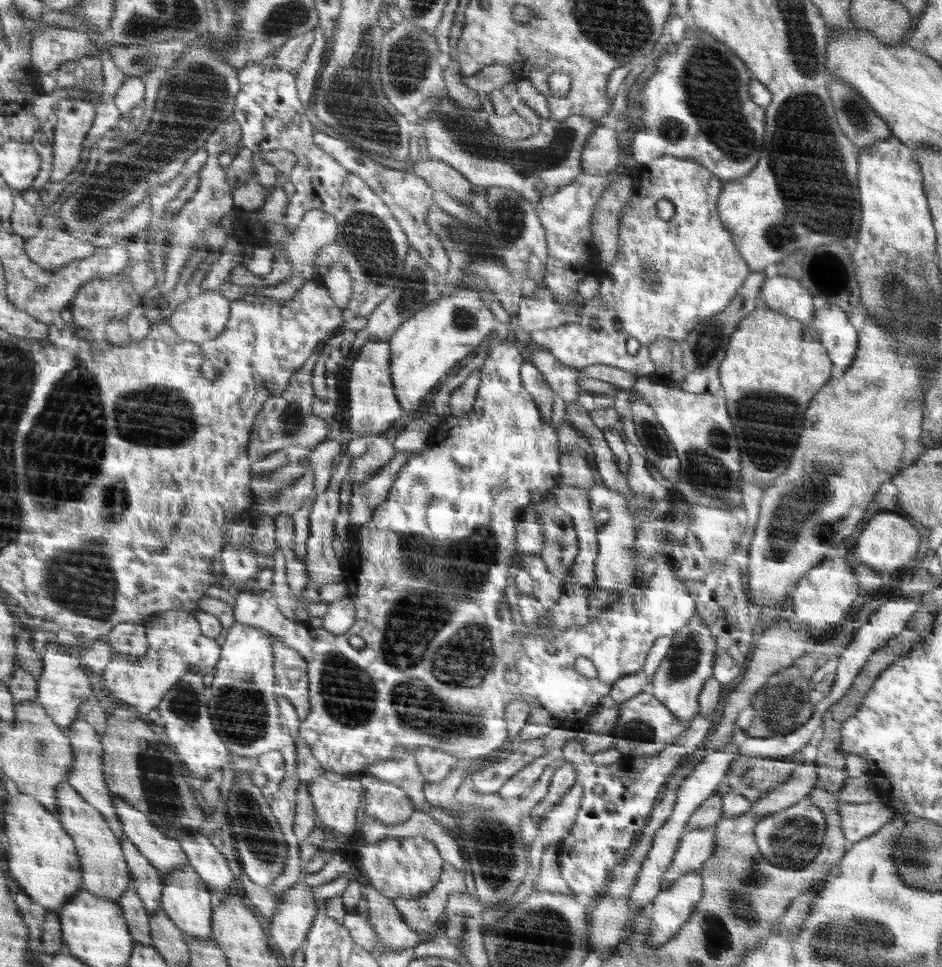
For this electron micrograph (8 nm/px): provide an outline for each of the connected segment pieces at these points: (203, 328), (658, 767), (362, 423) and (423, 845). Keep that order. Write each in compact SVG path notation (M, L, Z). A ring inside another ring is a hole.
M215 289L191 292L168 317L170 326L180 338L190 342L214 340L229 321L231 301Z
M700 713L691 722L690 728L675 740L675 744L666 747L658 755L624 758L612 764L596 766L583 743L582 736L567 740L561 746L560 757L576 766L576 776L580 776L580 784L584 788L576 824L566 836L566 852L558 850L560 874L574 894L594 896L606 886L608 874L616 864L624 862L626 850L632 846L636 834L646 826L646 820L652 814L652 806L658 800L668 776L674 772L674 768L686 754L694 753L704 745L704 738L713 728L712 718L714 713ZM608 802L614 804L614 812L606 810Z
M388 340L368 342L352 363L347 390L348 428L355 437L386 434L396 420L405 415L395 395L391 377L391 345Z
M420 836L415 837L388 837L372 844L351 847L347 854L352 864L363 866L365 875L370 879L370 886L382 896L394 900L404 898L416 900L428 895L439 883L443 872L443 862L440 853L433 842Z

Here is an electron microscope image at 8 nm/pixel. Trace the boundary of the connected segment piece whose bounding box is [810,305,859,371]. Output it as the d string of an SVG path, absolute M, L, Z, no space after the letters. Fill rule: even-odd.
M826 305L815 310L815 318L810 322L835 365L846 371L859 350L859 336L856 336L854 326L848 322L848 315L839 306Z

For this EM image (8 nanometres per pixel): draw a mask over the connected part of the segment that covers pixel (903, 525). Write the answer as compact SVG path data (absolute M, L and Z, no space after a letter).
M880 512L876 514L862 530L862 534L858 534L858 546L856 552L860 556L860 564L868 564L870 568L876 568L886 576L886 572L894 572L900 566L908 564L912 560L912 556L916 554L918 546L920 546L920 536L914 530L914 526L910 522L906 522L904 518L900 518L894 512Z

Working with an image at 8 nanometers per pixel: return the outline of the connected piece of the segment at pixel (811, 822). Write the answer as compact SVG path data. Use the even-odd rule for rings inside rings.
M809 798L783 811L776 811L772 816L763 816L755 828L755 840L760 852L772 864L780 868L801 869L812 863L819 851L822 850L823 836L826 832L826 820L822 809L811 803Z

